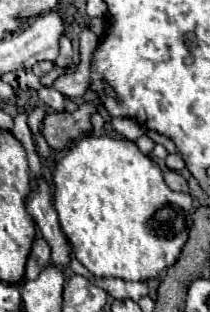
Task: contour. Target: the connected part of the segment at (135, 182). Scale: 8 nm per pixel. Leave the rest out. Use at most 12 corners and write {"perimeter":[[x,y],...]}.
{"perimeter":[[86,136],[52,204],[96,278],[148,280],[192,198],[130,140]]}

